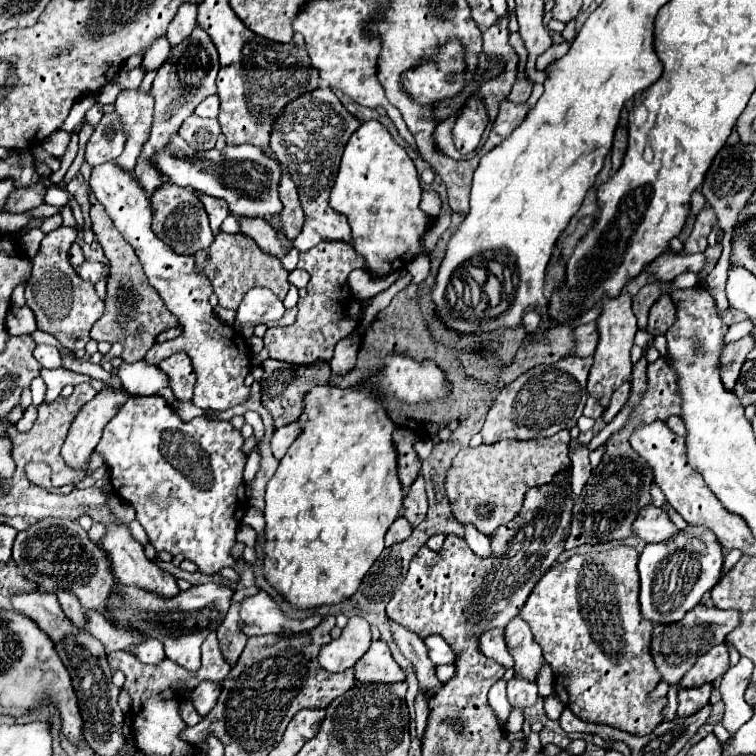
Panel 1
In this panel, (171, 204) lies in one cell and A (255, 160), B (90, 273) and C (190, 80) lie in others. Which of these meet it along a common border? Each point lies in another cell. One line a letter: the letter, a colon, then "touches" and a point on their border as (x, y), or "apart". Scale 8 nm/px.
A: touches (180, 185)
B: apart
C: touches (157, 189)

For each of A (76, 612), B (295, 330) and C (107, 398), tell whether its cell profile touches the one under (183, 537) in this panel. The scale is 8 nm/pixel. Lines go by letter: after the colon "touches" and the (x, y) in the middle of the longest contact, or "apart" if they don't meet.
A: apart
B: apart
C: touches (109, 421)

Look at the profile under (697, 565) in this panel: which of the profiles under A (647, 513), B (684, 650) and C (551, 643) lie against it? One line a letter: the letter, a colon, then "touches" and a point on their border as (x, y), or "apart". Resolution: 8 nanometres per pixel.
A: touches (665, 540)
B: touches (680, 619)
C: touches (639, 592)

